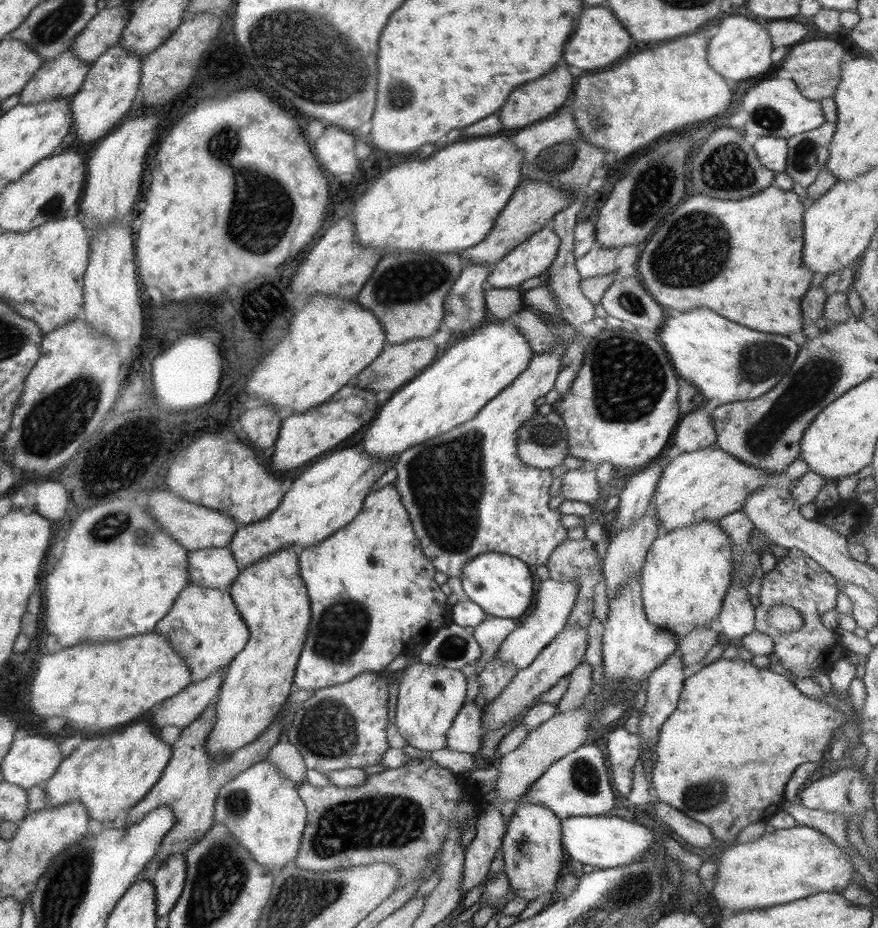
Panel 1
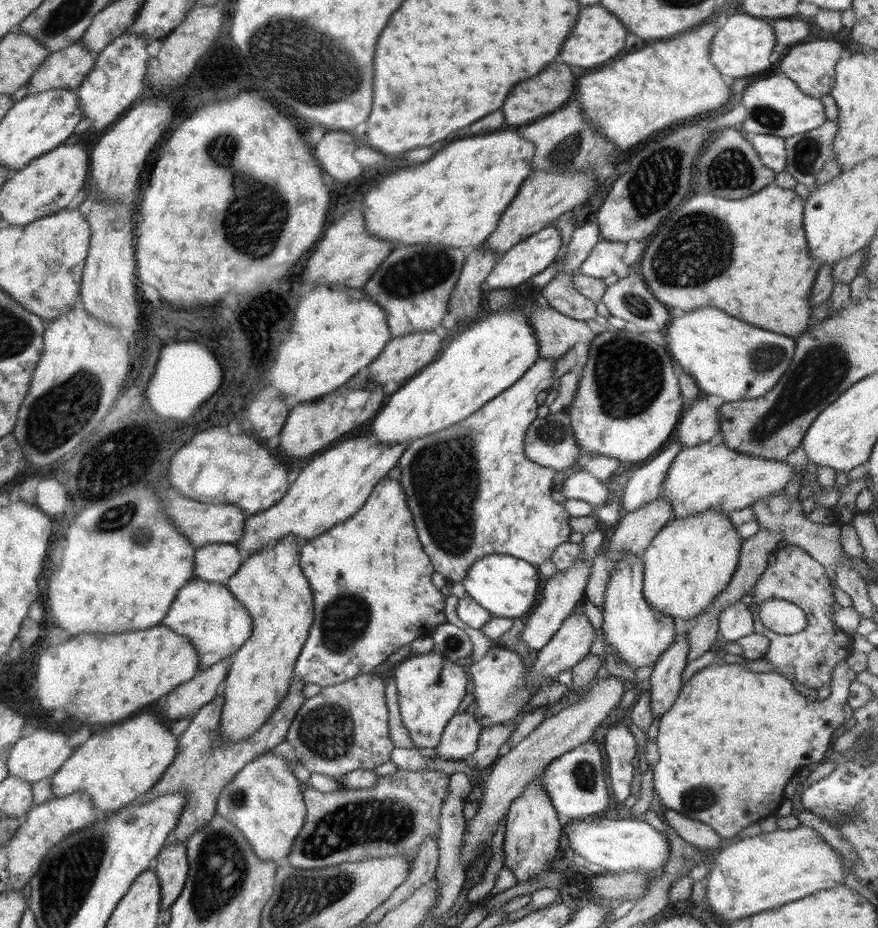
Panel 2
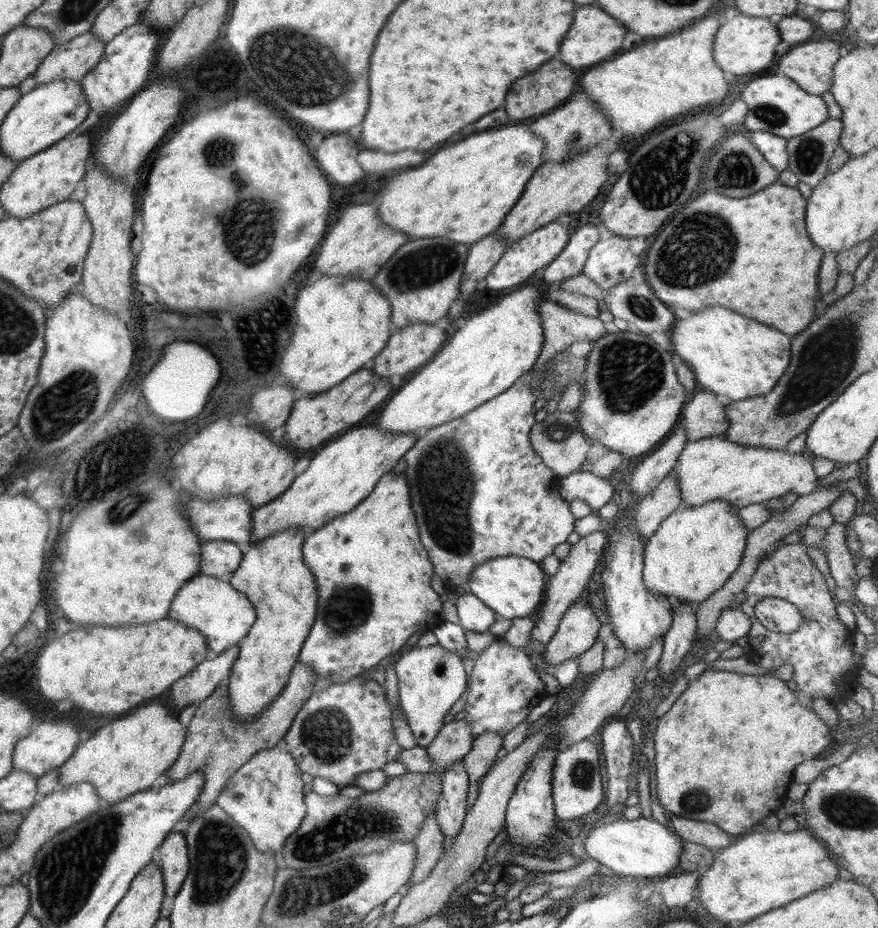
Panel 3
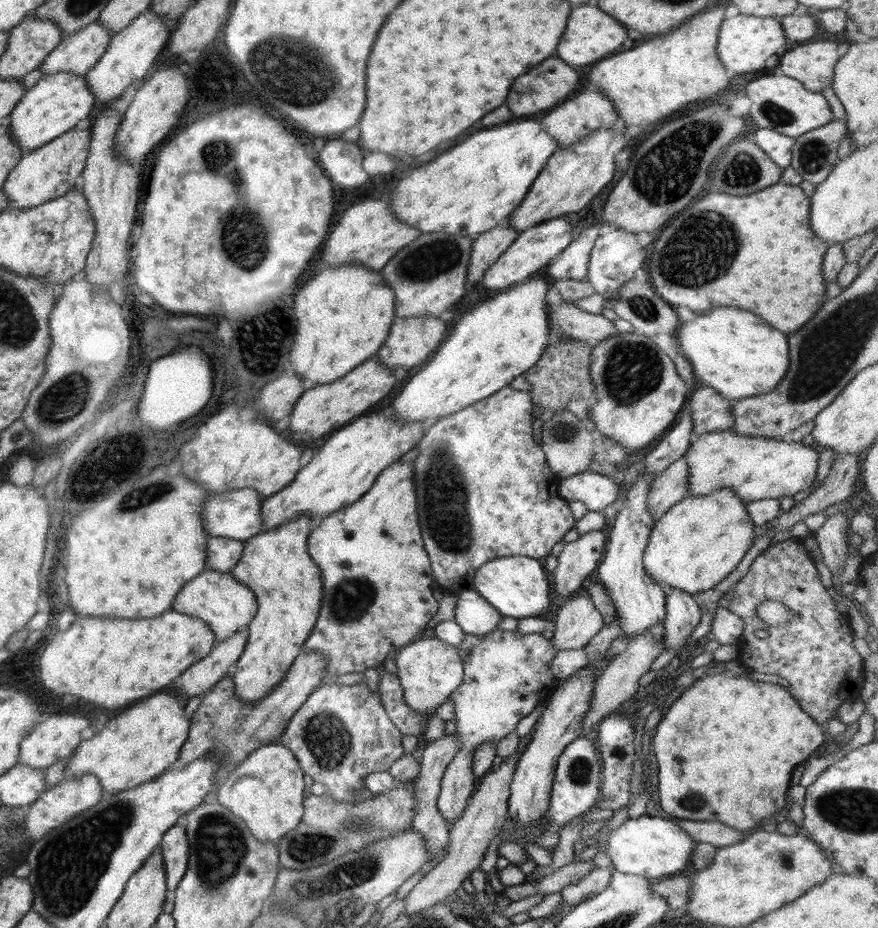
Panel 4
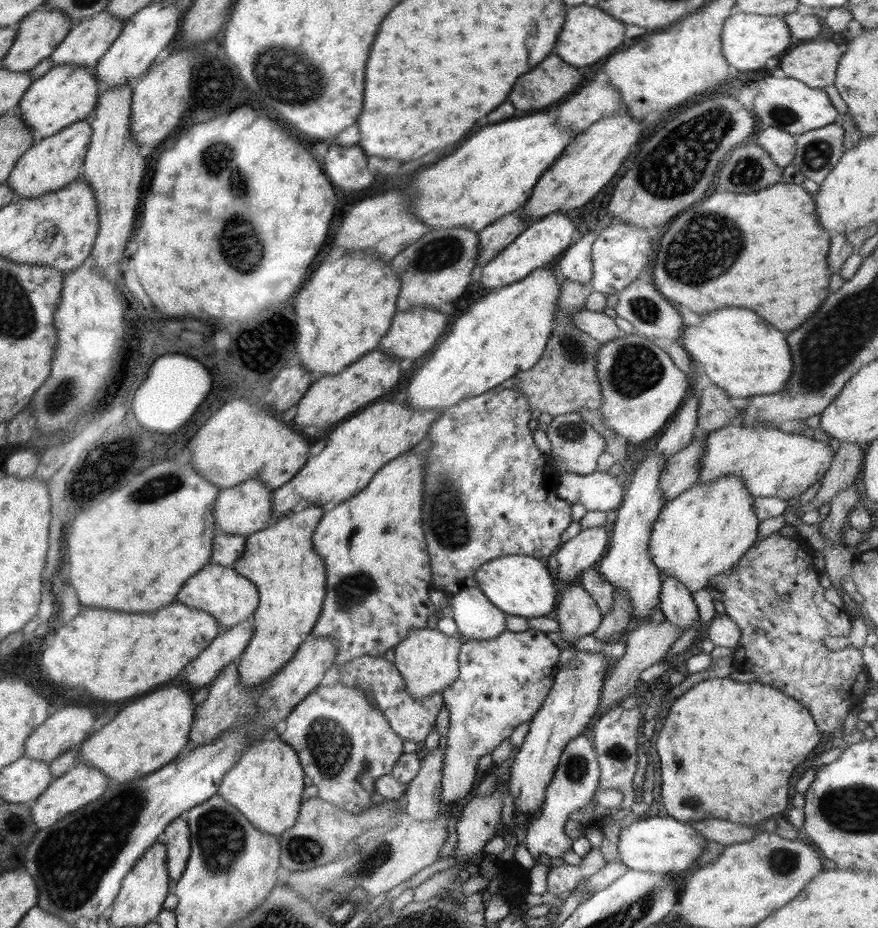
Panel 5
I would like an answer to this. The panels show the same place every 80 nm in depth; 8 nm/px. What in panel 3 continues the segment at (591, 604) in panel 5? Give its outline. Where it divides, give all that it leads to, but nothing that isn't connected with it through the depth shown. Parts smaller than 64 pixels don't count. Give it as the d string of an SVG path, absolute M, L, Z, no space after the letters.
M573 604L560 619L554 636L545 644L543 657L546 663L558 664L577 659L596 641L601 624L586 604Z

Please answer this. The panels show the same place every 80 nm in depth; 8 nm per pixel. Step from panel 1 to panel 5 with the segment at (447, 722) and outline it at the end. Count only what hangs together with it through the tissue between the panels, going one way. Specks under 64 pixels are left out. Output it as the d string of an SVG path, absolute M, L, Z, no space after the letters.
M428 626L412 628L408 636L395 646L394 658L396 669L406 682L408 693L418 701L436 693L443 693L446 687L458 678L458 658L463 637L461 635L446 636L439 630Z

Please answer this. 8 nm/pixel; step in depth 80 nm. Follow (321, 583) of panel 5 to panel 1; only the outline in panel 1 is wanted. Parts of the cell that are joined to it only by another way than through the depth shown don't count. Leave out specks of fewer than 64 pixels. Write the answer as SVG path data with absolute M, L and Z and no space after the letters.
M290 545L242 568L228 590L247 624L250 636L246 646L228 664L219 696L214 701L216 724L205 742L205 750L213 758L225 758L226 754L232 754L234 750L254 742L272 725L290 697L296 664L311 621L310 599L305 580L299 573L299 555L302 550L301 546Z

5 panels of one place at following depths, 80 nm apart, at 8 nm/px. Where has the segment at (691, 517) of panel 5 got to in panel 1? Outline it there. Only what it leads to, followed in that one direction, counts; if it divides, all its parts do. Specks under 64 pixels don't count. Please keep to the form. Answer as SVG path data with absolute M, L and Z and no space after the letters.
M703 520L678 530L661 532L648 549L643 568L639 572L643 609L647 619L656 628L676 630L682 624L704 628L716 622L721 611L723 598L731 587L733 542L720 528L718 520Z

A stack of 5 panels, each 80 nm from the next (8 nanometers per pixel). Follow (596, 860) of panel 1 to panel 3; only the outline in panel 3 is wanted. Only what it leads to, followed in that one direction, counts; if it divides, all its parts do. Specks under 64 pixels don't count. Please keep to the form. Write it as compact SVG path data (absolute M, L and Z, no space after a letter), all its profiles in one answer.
M639 817L629 820L621 818L609 824L596 825L589 830L584 840L584 850L590 859L611 868L616 874L632 876L660 876L677 867L682 841L674 831L653 819Z

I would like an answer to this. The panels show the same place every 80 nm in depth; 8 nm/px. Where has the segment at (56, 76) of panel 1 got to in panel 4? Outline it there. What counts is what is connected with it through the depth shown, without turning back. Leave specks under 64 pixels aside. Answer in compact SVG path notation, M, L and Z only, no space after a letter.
M99 20L69 34L58 43L39 66L44 75L69 72L85 75L106 52L113 32Z

